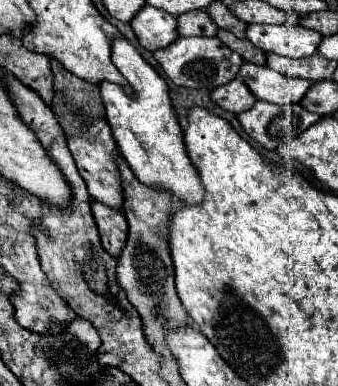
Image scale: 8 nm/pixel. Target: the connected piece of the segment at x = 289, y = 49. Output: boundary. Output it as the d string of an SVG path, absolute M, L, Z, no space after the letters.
M248 25L248 39L266 53L278 53L286 57L310 57L316 53L322 35L306 27L290 25Z

